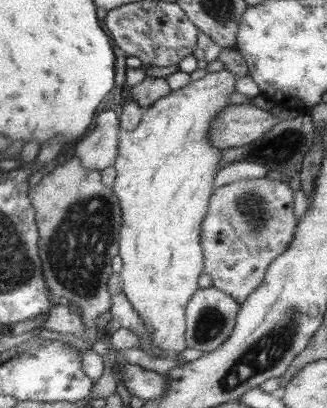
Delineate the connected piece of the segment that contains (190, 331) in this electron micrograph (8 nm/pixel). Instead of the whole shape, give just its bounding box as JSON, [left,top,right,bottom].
[186,286,239,353]

